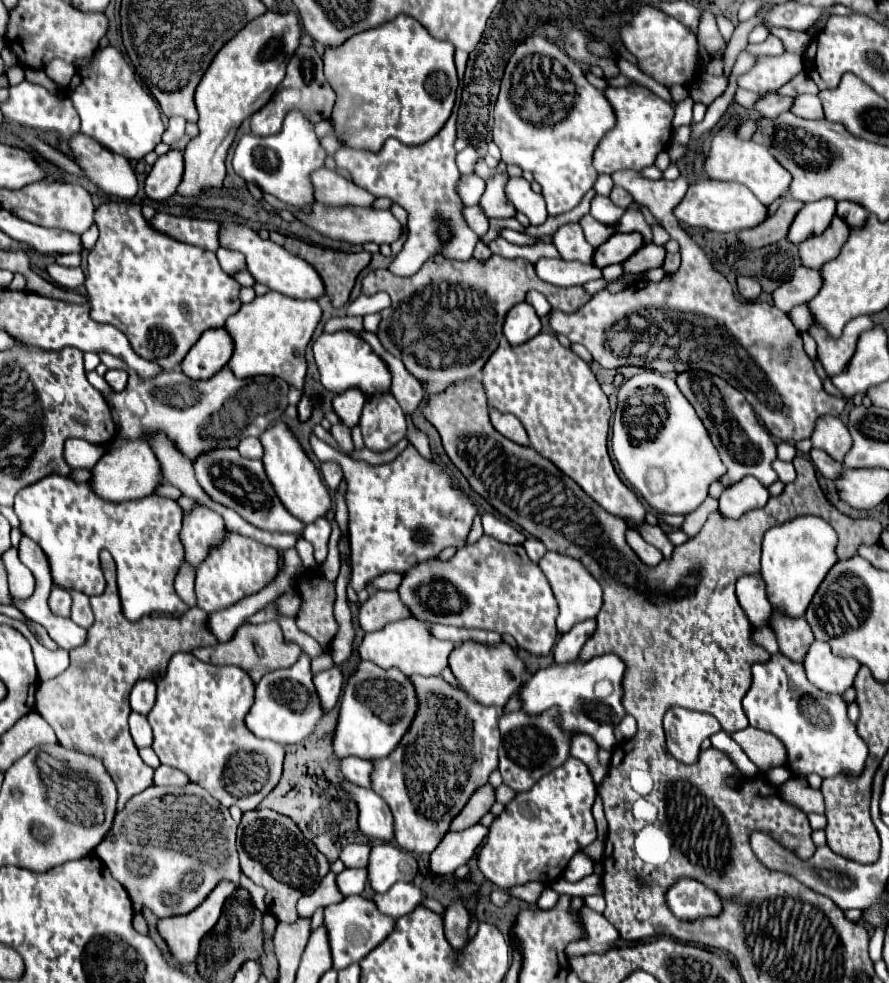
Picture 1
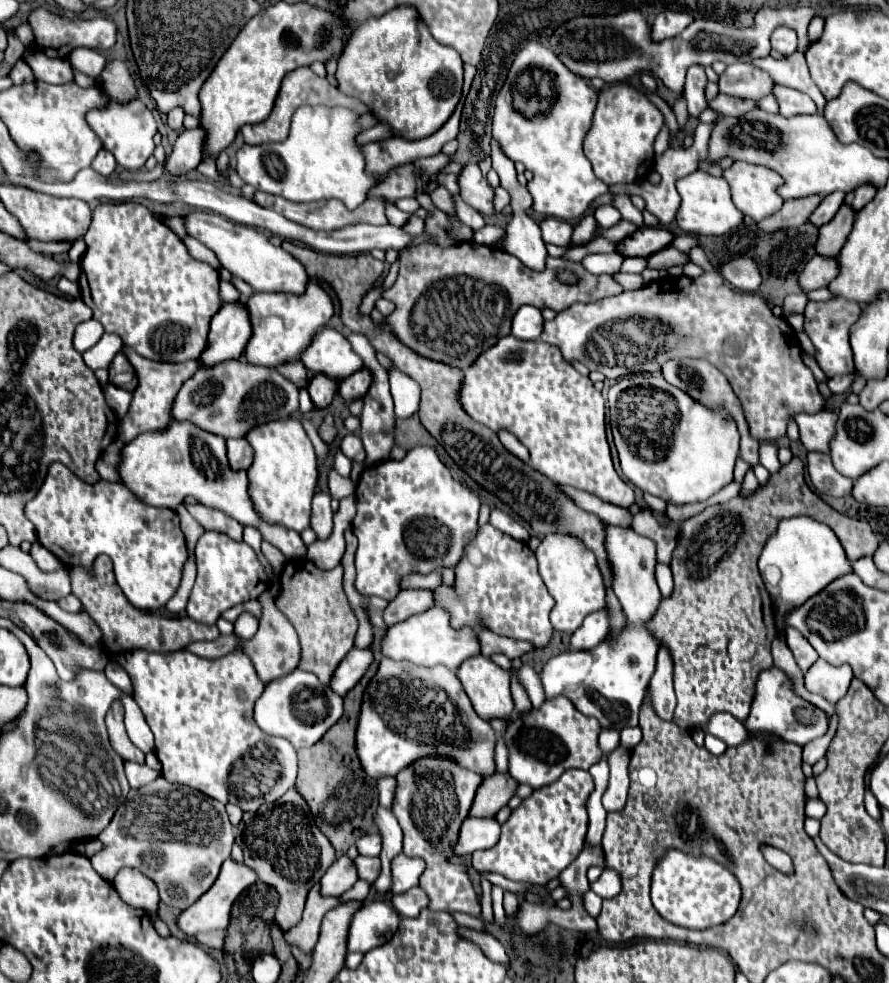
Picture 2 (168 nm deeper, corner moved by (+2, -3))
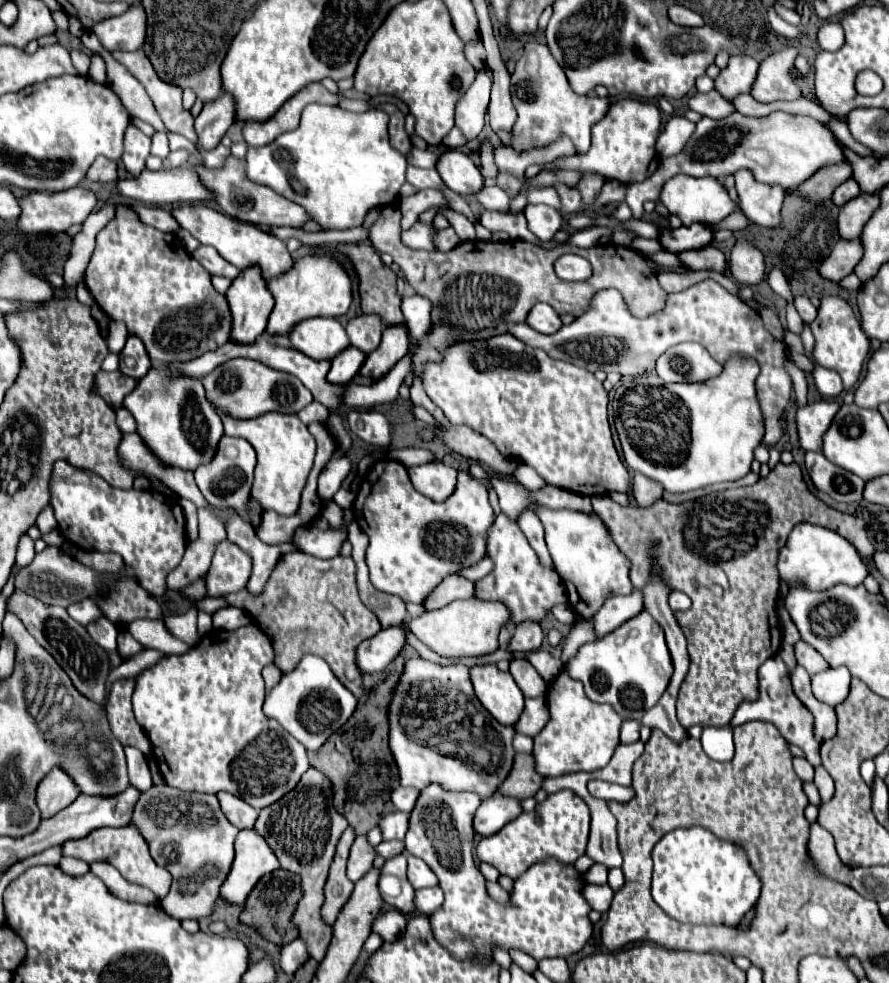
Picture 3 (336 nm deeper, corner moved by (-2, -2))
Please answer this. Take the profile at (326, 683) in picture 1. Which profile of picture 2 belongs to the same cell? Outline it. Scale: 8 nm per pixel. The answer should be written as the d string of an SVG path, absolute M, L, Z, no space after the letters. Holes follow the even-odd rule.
M354 647L354 649L344 657L344 661L338 665L338 669L336 669L334 677L332 677L330 687L332 687L338 695L346 695L346 693L364 677L364 673L368 671L372 659L374 659L374 651L372 651L370 647L366 647L366 649Z

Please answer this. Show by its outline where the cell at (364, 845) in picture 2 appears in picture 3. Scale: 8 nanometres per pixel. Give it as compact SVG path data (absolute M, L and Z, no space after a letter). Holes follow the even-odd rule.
M392 812L378 822L378 828L382 832L384 842L386 840L402 840L406 836L406 830L408 830L408 814Z

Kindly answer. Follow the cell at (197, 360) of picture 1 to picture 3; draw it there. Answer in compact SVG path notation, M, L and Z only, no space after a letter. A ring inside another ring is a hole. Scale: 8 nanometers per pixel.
M244 270L226 292L232 314L230 342L252 344L266 328L274 300L258 270Z

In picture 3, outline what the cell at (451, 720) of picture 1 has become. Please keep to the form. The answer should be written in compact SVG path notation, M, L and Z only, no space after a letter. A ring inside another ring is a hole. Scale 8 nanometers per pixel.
M426 786L420 790L420 796L416 800L414 810L410 812L410 826L406 832L406 852L422 858L432 872L440 880L440 888L444 890L444 904L440 910L436 910L430 916L434 936L440 944L444 944L458 960L470 958L474 954L482 956L492 956L492 946L502 946L502 948L518 948L536 958L566 958L574 952L578 952L586 940L592 934L592 924L588 920L590 906L582 898L580 890L584 882L580 880L580 874L574 870L574 866L562 866L560 862L540 862L538 866L530 866L522 878L514 882L514 892L512 892L512 906L504 908L500 904L494 904L492 898L486 894L486 880L476 868L474 854L472 854L472 840L474 840L474 830L472 830L472 818L476 808L482 804L482 798L474 792L448 792L442 786Z

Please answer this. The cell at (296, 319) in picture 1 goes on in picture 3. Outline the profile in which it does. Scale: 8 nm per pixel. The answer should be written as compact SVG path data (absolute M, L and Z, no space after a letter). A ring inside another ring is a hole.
M304 256L298 258L294 268L268 282L268 290L274 298L274 310L268 318L266 334L288 336L292 328L306 318L338 318L346 314L352 302L352 282L340 262L330 256Z

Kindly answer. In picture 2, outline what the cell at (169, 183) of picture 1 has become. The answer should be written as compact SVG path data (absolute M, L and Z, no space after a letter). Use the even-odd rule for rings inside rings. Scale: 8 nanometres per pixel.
M198 125L194 129L184 129L174 143L174 151L166 161L166 169L176 177L196 169L204 155L204 143L206 143L204 127Z

